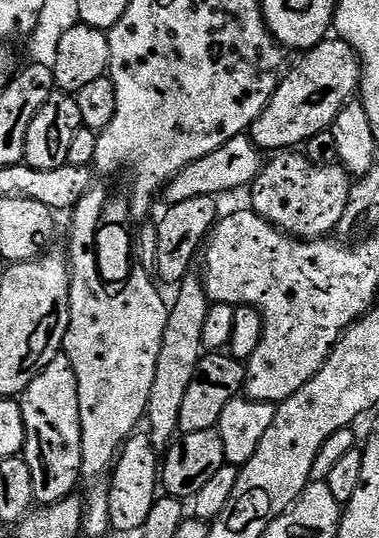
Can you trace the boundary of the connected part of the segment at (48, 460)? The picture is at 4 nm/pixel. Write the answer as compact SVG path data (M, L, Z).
M59 354L32 378L20 397L24 414L26 446L24 459L32 470L32 490L39 505L54 504L71 495L82 480L82 431L80 398L76 386L74 362Z

